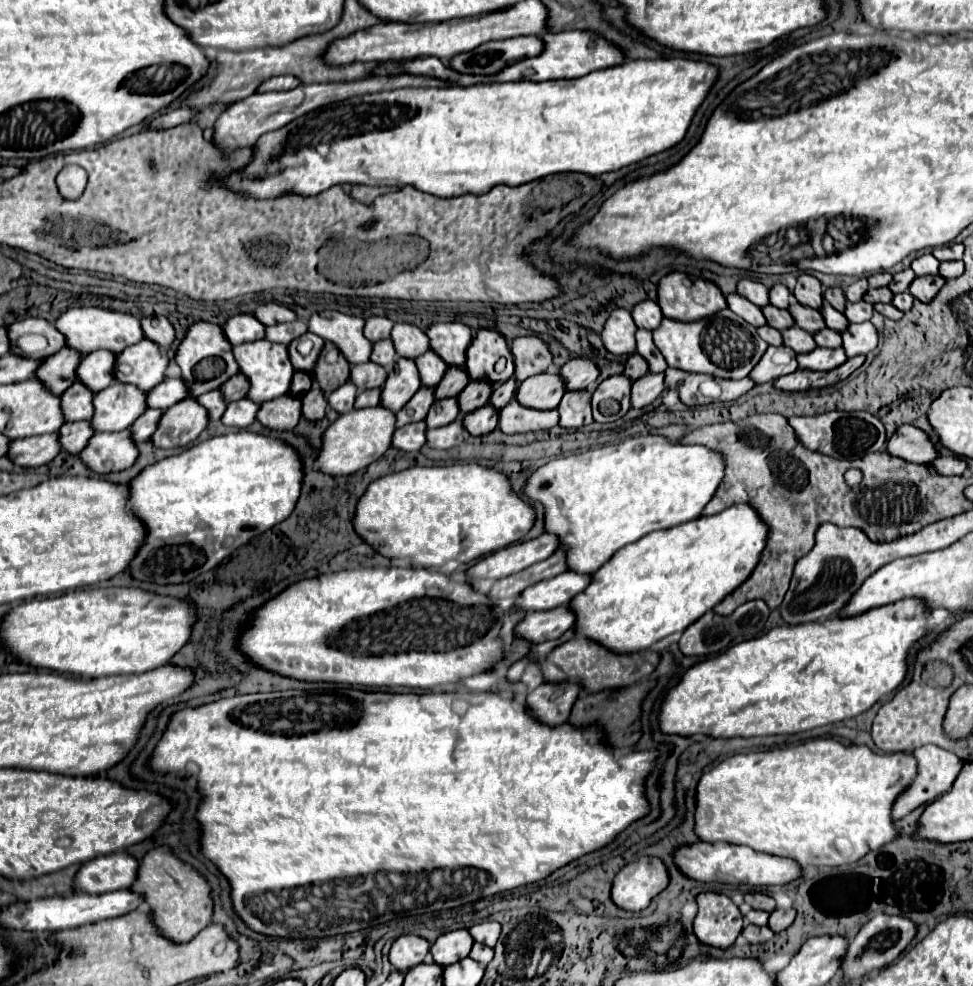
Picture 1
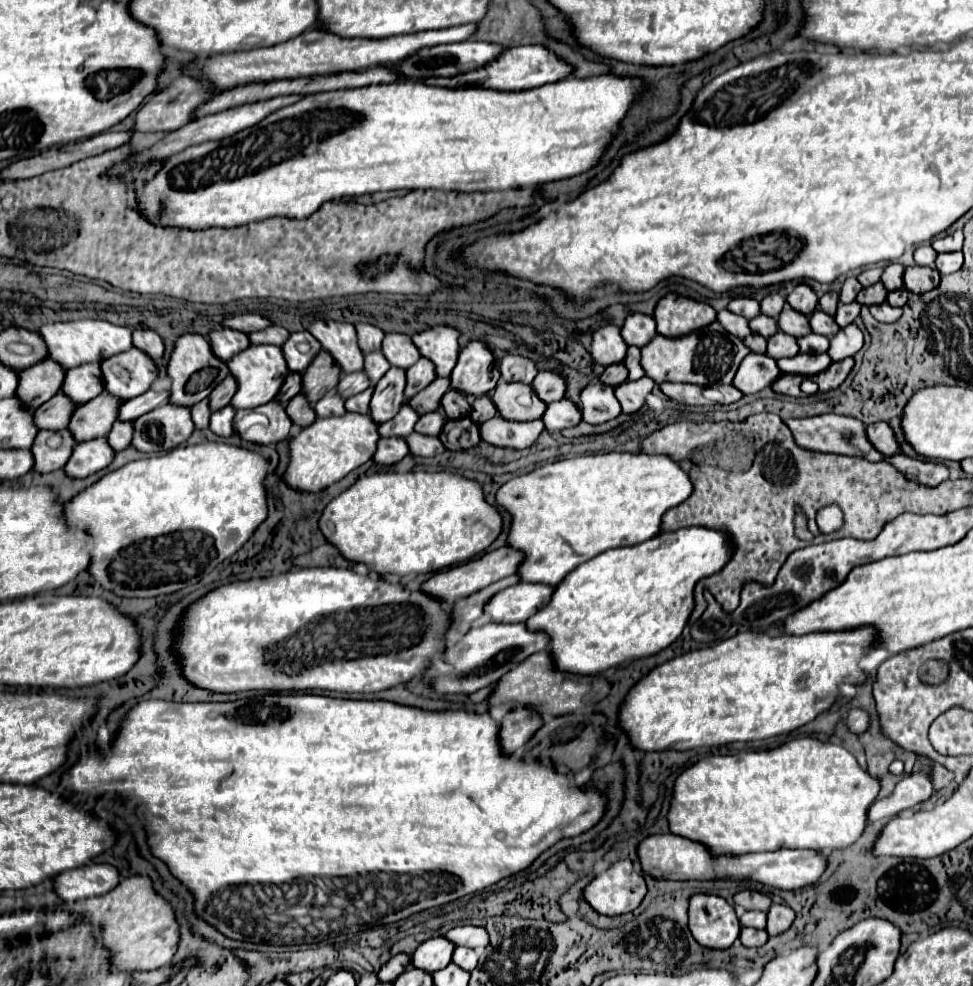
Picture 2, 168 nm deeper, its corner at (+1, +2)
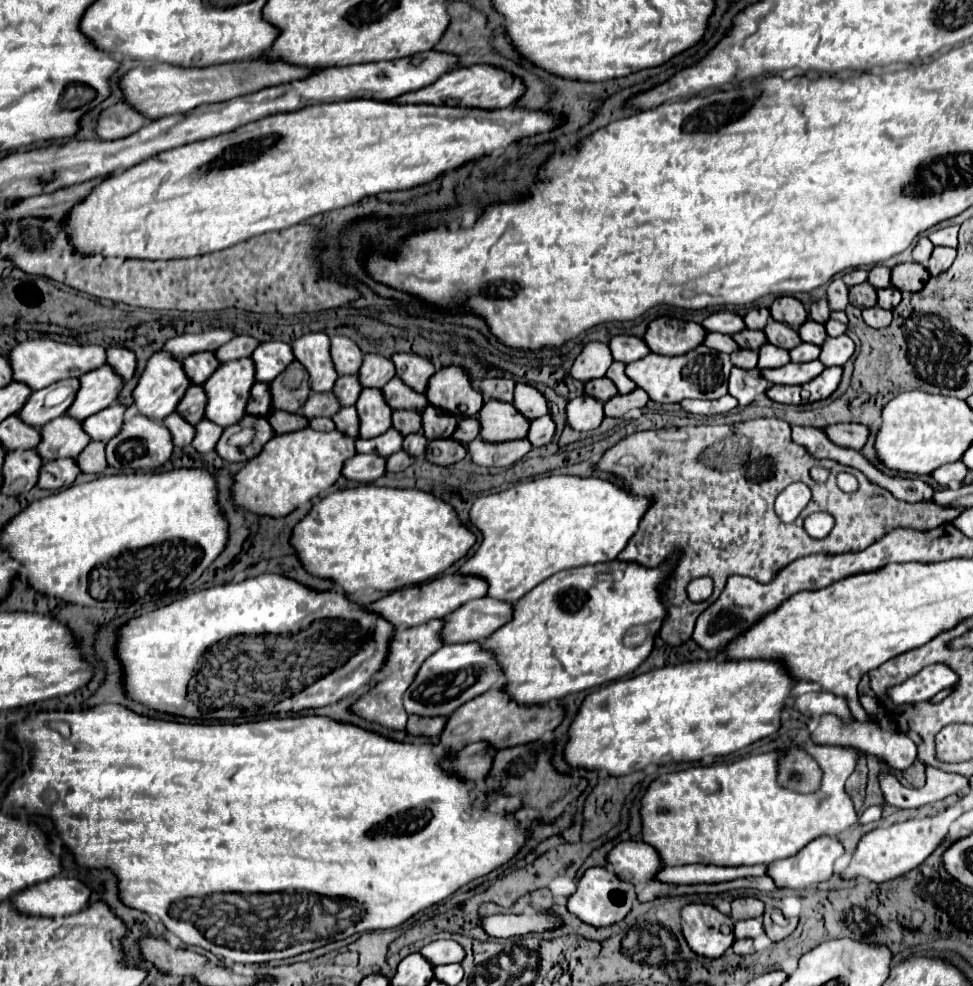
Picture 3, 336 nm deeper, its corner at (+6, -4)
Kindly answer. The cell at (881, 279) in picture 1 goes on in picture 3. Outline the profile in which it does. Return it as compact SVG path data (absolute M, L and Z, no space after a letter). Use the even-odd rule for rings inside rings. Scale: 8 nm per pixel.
M864 268L850 270L850 272L846 272L846 274L842 276L842 280L846 282L846 286L856 286L856 284L862 284L862 282L866 282L866 278L868 278L868 272L866 272Z

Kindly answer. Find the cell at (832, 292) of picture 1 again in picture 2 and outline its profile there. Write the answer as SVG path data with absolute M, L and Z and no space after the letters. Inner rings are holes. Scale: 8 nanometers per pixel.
M827 292L819 298L819 308L825 310L827 314L831 314L831 316L835 314L837 306L839 306L839 294L837 292Z

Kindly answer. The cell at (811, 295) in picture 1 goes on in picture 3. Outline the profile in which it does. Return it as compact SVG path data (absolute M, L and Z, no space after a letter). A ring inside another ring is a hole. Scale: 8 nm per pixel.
M792 296L776 298L770 306L770 314L772 314L774 320L790 324L792 328L800 328L808 320L808 314L806 314L804 306Z

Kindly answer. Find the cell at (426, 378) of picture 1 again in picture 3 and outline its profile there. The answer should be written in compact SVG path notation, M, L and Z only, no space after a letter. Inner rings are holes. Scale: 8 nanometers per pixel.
M392 378L384 388L382 388L382 396L388 402L388 406L392 410L416 410L422 412L428 406L428 400L424 394L414 392L412 388L408 388L402 380Z

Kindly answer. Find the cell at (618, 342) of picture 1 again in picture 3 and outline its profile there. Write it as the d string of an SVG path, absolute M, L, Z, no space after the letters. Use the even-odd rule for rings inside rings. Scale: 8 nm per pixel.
M588 342L582 348L582 352L578 354L578 358L574 360L570 376L574 376L576 380L582 380L582 382L588 382L588 380L594 380L594 378L602 378L612 362L614 360L612 360L610 348L606 344Z

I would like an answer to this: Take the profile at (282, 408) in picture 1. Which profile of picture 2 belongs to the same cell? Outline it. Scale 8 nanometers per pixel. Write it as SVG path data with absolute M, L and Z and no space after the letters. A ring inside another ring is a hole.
M275 400L267 402L263 406L257 406L253 412L263 412L269 418L269 426L251 426L243 434L245 440L255 442L255 444L277 444L289 438L293 424L281 402L275 402Z

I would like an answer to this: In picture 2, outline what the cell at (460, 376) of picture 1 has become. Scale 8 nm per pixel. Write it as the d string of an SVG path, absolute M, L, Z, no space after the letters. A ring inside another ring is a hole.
M437 378L433 380L425 390L421 390L421 394L411 398L411 406L419 412L419 414L427 414L427 412L435 412L441 408L441 398L445 392L449 392L449 378Z

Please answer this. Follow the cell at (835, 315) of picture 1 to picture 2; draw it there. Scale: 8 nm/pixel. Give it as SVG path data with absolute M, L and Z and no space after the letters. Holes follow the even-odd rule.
M817 308L813 314L811 314L811 328L815 334L823 334L827 338L831 338L833 334L837 334L837 330L841 330L835 322L833 316L825 314L821 308Z

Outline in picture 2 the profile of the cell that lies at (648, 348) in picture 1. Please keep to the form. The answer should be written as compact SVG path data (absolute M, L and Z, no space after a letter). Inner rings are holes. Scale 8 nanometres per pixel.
M629 346L623 362L629 368L629 380L639 380L645 376L645 370L641 370L641 348L639 346Z

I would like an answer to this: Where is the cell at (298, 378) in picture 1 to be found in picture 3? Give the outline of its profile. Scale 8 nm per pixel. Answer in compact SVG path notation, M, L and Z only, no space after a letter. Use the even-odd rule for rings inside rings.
M264 382L254 384L252 388L252 398L246 404L246 412L252 416L266 416L272 410L272 396L270 388Z

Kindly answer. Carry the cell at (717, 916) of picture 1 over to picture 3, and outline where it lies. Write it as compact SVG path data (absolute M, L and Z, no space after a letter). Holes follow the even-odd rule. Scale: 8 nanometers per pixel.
M710 904L684 906L682 928L688 946L706 958L720 958L734 942L732 920Z

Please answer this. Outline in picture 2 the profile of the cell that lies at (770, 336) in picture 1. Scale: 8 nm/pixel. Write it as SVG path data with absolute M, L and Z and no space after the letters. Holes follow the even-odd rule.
M749 334L749 338L745 338L745 344L747 344L753 352L765 352L767 340L761 338L761 334Z

